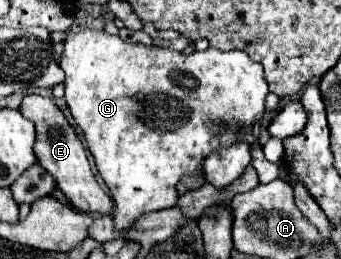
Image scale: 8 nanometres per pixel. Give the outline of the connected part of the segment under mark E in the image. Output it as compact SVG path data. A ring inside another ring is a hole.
M27 94L21 102L19 112L29 118L35 124L37 140L35 140L35 156L37 162L53 176L55 186L65 194L65 198L79 210L87 214L111 214L113 212L113 200L95 180L95 174L91 172L85 148L81 140L77 138L73 126L67 122L63 112L57 108L53 98L43 98L37 94Z

